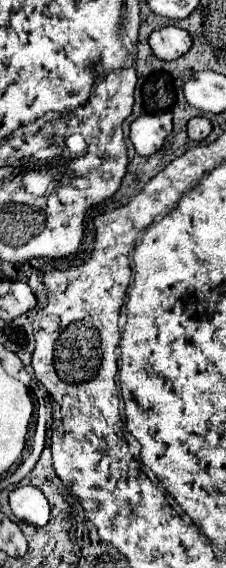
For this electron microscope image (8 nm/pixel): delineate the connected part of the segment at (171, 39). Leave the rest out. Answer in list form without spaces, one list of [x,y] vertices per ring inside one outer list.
[[[166,26],[162,30],[152,32],[148,42],[150,42],[152,52],[164,62],[172,62],[184,56],[188,48],[192,46],[192,38],[188,36],[188,32],[176,26]]]

